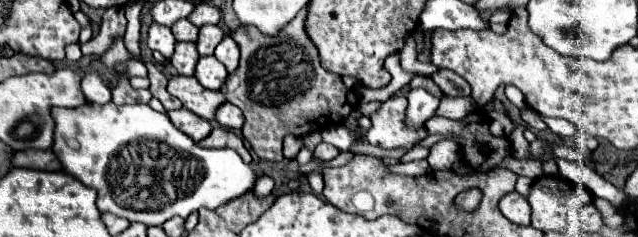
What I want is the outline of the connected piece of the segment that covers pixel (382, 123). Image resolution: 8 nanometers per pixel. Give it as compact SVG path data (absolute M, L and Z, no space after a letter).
M395 95L387 99L381 109L371 117L371 129L365 133L365 139L371 145L379 145L383 149L395 149L399 145L413 145L419 139L427 137L427 131L409 131L403 127L407 99L403 95Z

